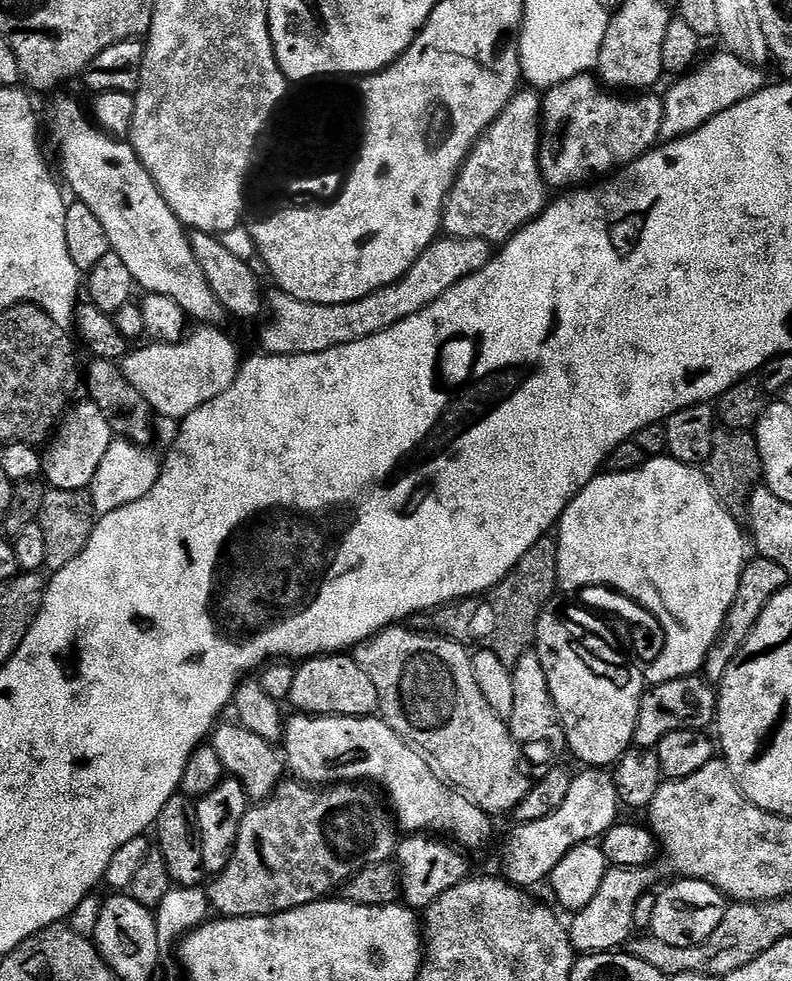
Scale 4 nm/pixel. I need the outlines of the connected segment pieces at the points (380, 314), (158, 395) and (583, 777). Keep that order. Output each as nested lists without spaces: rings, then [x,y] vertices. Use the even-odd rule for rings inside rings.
[[[440,238],[430,245],[427,250],[414,262],[414,266],[396,284],[388,288],[380,288],[372,292],[366,298],[346,302],[345,304],[315,304],[314,302],[302,302],[290,294],[279,290],[269,291],[266,296],[266,308],[272,311],[272,321],[264,328],[260,340],[264,343],[263,351],[274,356],[309,356],[325,352],[331,348],[337,348],[350,342],[358,342],[362,338],[370,338],[398,322],[402,322],[407,316],[418,314],[424,308],[429,308],[435,300],[442,298],[446,290],[450,290],[458,282],[462,282],[470,274],[482,270],[494,255],[493,245],[487,240],[457,240],[455,238]]]
[[[196,326],[176,344],[148,342],[140,346],[145,348],[140,348],[137,352],[136,349],[129,351],[124,357],[122,367],[130,386],[134,386],[134,390],[138,390],[142,398],[146,398],[153,413],[160,415],[161,412],[162,415],[169,416],[173,422],[179,422],[194,410],[198,410],[198,406],[218,398],[218,394],[225,392],[236,381],[236,377],[240,375],[242,355],[240,356],[239,350],[236,349],[235,342],[226,333],[219,332],[220,330],[216,326]]]
[[[584,768],[580,771],[572,779],[566,801],[554,815],[513,827],[502,848],[501,875],[509,884],[527,888],[545,881],[569,850],[603,837],[617,823],[620,803],[611,775],[605,769]]]

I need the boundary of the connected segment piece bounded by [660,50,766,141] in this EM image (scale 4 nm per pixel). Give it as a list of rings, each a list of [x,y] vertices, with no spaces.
[[[720,50],[717,56],[706,60],[695,70],[679,77],[668,93],[663,93],[664,117],[660,135],[665,141],[676,140],[679,136],[698,130],[706,122],[710,122],[710,118],[722,114],[722,110],[738,106],[738,102],[750,98],[765,87],[766,80],[762,74],[764,72],[755,64],[736,57],[732,52]]]

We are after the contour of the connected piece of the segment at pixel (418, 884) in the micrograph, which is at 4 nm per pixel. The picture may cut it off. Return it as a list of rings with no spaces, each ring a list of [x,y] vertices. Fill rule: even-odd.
[[[408,834],[396,845],[394,860],[400,870],[400,895],[403,903],[413,910],[427,910],[446,890],[454,890],[454,886],[469,879],[468,860],[464,857],[467,855],[440,840],[443,839],[432,834]]]

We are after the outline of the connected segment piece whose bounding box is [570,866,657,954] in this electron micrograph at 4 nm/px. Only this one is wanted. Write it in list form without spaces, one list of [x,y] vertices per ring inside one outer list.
[[[609,867],[606,878],[602,878],[602,886],[590,898],[590,902],[575,913],[570,920],[570,939],[577,953],[610,952],[627,945],[633,935],[632,914],[638,898],[645,892],[655,889],[655,867],[614,868]]]

